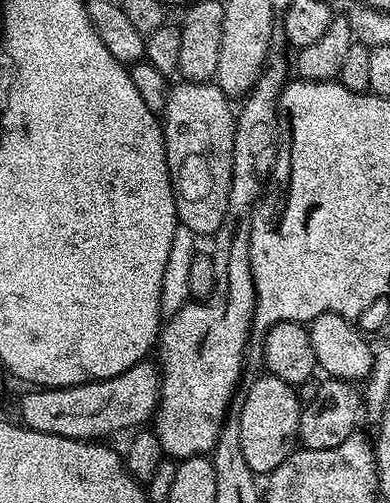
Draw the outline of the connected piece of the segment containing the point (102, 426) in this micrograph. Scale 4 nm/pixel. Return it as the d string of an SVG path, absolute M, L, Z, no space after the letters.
M150 359L138 361L112 379L90 381L64 389L32 389L20 401L19 420L27 428L41 433L76 438L79 441L103 440L106 436L136 429L157 412L161 374Z

